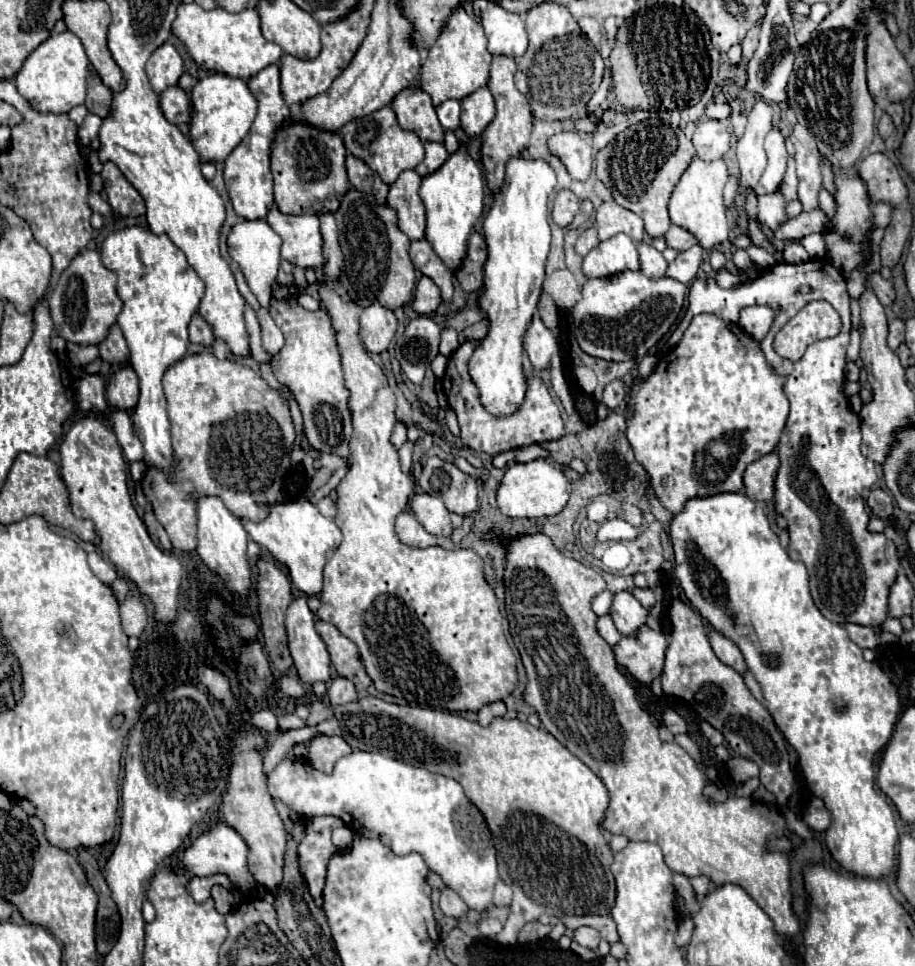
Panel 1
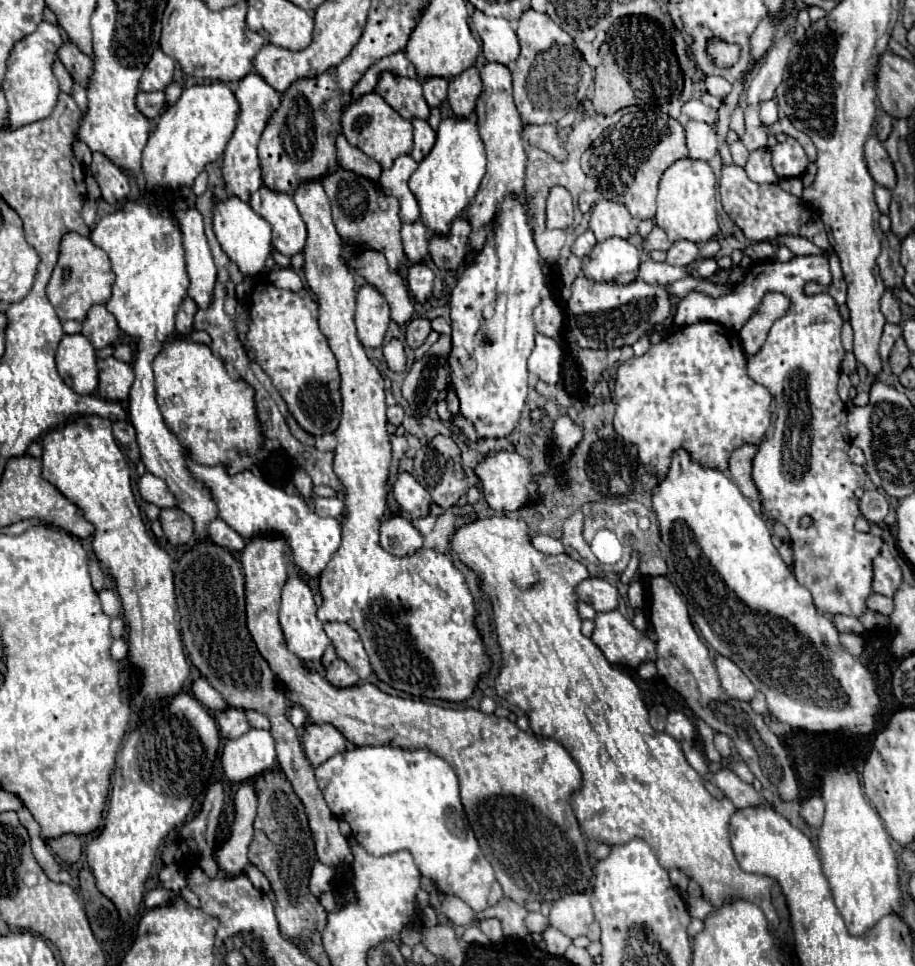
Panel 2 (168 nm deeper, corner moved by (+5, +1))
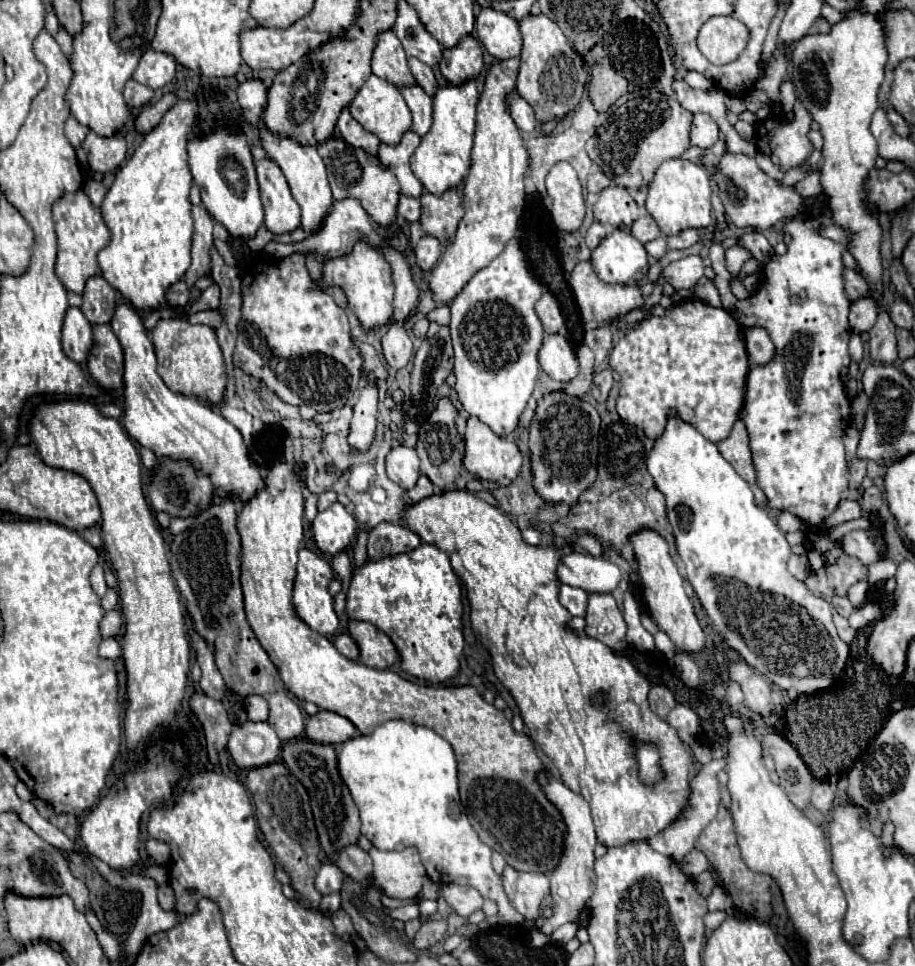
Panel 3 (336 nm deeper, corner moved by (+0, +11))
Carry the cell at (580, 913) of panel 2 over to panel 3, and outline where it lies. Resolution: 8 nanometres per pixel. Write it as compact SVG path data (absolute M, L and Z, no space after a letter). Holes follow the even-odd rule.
M543 770L537 776L537 782L541 784L545 796L551 800L551 804L555 804L555 808L559 808L563 822L567 824L567 840L563 842L563 856L559 860L559 864L551 870L549 880L551 880L551 902L553 902L553 916L545 920L545 924L541 926L541 932L545 936L549 936L555 928L559 928L565 922L575 922L575 918L579 916L579 912L583 910L583 906L587 906L591 892L593 892L593 864L595 864L595 856L593 856L593 848L597 844L595 838L595 830L593 830L593 820L589 814L589 804L585 802L583 796L579 796L577 792L573 792L571 788L567 788L553 772Z

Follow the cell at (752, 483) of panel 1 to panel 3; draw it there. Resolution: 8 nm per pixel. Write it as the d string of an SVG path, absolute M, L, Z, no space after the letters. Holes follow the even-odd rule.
M741 420L733 424L731 434L725 440L721 440L717 446L721 454L731 462L735 472L739 472L739 476L743 476L749 484L755 484L755 468L753 468L751 450L749 450L749 436Z

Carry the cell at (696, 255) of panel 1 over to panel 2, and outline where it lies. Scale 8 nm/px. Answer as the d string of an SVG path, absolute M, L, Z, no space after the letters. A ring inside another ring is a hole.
M682 240L682 242L674 242L666 254L668 254L666 262L670 266L688 266L698 256L698 246L694 242Z

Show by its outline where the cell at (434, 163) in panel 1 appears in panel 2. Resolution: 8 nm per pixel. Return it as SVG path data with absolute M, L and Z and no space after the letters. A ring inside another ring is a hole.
M414 118L412 120L414 126L414 148L412 148L412 158L416 162L420 162L422 158L426 158L426 154L430 154L430 150L434 148L436 142L436 132L430 128L428 122Z

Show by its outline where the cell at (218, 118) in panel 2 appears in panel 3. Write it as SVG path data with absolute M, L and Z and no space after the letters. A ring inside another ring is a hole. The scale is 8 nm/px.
M177 102L119 168L101 212L111 230L111 242L97 254L103 278L135 308L159 308L165 292L191 264L193 218L189 190L193 184L187 164L187 138L197 124L197 102Z

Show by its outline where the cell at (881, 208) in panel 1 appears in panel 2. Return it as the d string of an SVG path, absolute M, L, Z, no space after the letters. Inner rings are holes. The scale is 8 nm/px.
M876 186L874 188L874 194L876 194L876 204L878 204L878 208L880 208L880 212L882 214L888 214L890 210L890 190L886 190L886 188L882 188L882 186Z

